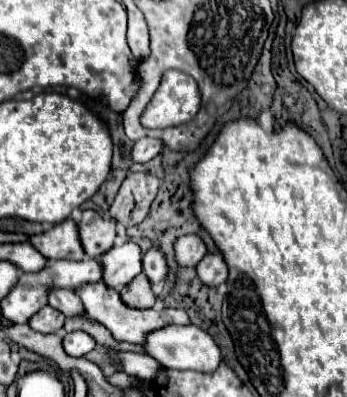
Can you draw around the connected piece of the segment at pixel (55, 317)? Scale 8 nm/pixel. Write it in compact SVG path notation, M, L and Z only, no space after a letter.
M47 305L29 319L29 327L37 333L59 333L63 329L63 321L65 315L61 315L61 311Z

